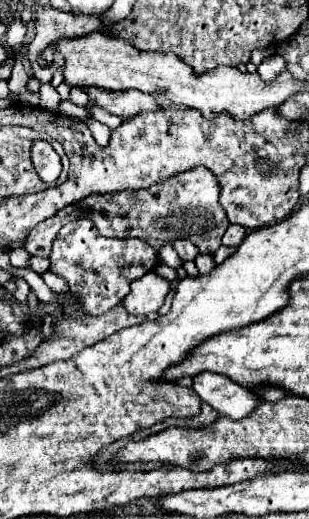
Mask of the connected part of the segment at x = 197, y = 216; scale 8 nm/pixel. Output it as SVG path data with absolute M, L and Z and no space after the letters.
M204 166L170 176L168 180L162 180L160 184L154 184L144 190L92 194L76 204L70 204L68 208L62 208L56 216L40 222L26 238L24 250L30 256L48 258L58 230L68 220L88 218L96 224L96 228L100 230L102 236L106 236L106 238L136 236L140 240L146 240L148 244L152 244L152 248L156 248L156 252L160 252L162 246L172 244L172 240L176 240L176 238L190 240L192 244L198 246L198 250L202 254L216 252L222 246L222 234L226 232L226 228L230 224L224 208L218 202L218 196L220 196L218 180Z

